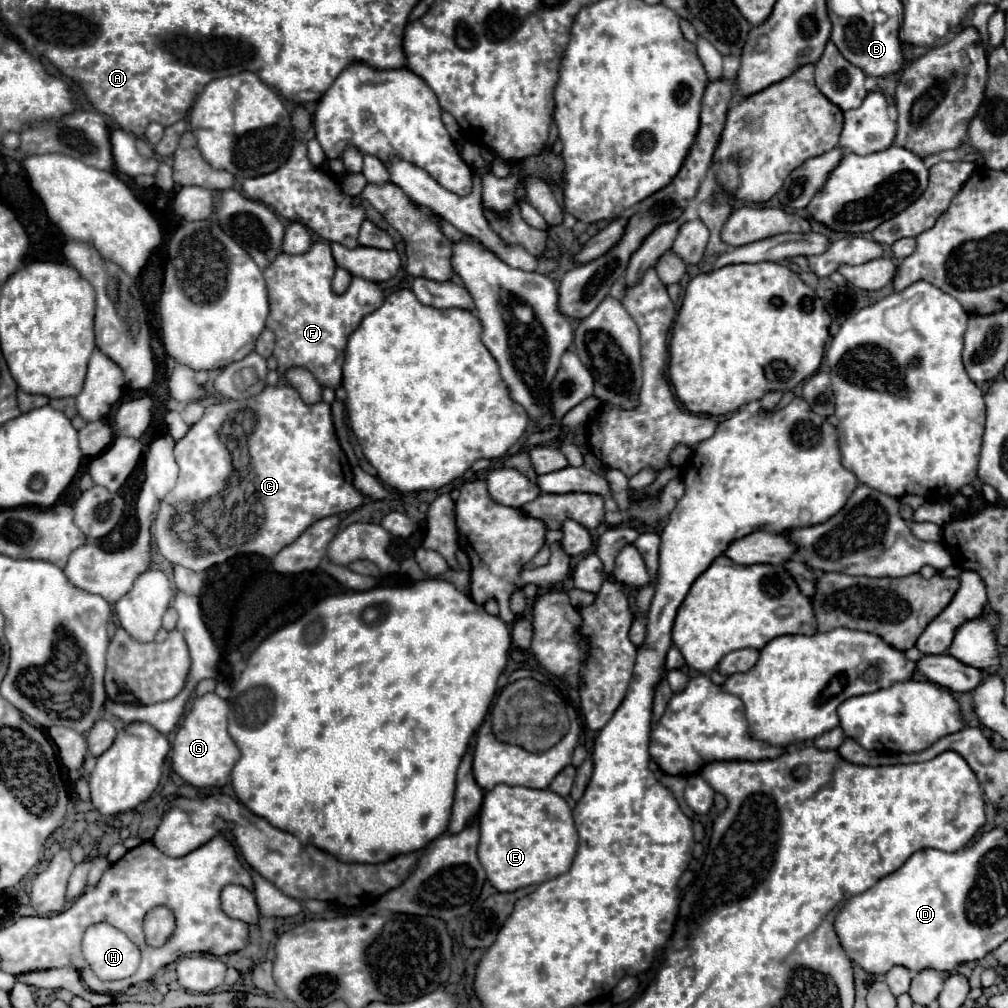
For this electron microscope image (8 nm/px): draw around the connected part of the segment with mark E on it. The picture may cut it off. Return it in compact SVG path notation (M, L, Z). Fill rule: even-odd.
M498 784L484 796L478 858L498 892L512 892L564 874L578 848L578 832L566 800L546 790Z

